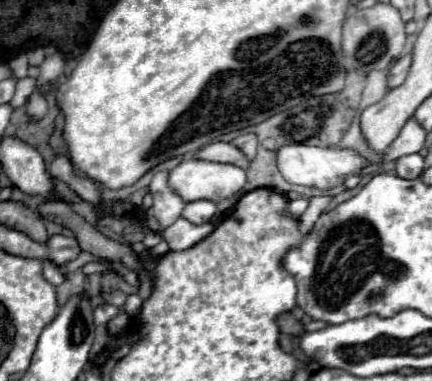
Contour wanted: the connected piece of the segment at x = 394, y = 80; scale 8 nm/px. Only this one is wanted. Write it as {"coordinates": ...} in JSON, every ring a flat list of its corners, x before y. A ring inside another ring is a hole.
{"coordinates":[[404,55,404,57,400,57,400,59,390,67,390,71,388,71,388,87,390,87,390,89,392,89,392,87,398,87,398,85,406,79,408,69,410,69,410,63,412,63,412,55]]}

